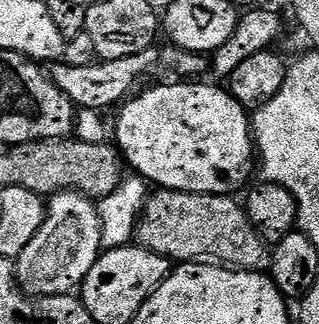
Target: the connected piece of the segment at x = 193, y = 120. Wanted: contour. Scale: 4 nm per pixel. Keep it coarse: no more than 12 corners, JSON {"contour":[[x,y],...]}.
{"contour":[[160,85],[119,106],[127,168],[161,189],[235,194],[254,173],[227,88]]}

